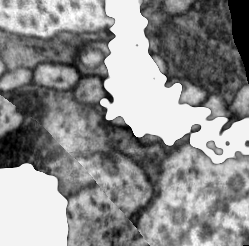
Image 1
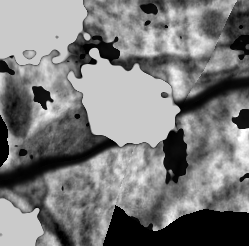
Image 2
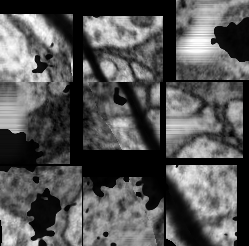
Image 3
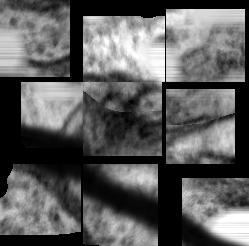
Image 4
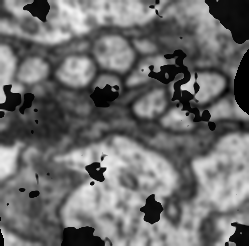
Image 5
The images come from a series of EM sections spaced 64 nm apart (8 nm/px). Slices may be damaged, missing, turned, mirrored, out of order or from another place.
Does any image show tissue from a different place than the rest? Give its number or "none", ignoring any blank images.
none

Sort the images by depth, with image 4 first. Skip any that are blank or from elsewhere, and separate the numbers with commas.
4, 5, 2, 3, 1

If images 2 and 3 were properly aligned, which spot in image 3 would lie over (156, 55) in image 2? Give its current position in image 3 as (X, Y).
(99, 44)

